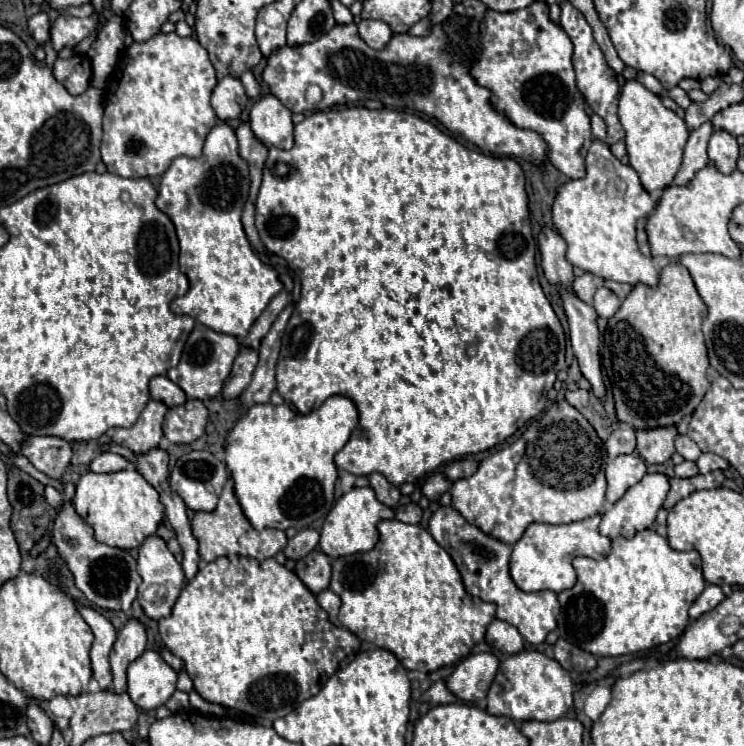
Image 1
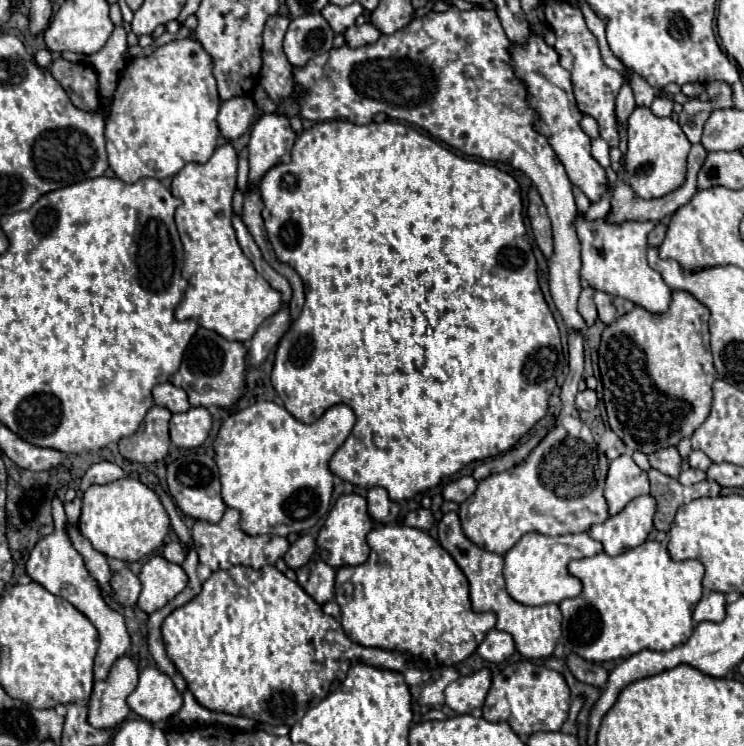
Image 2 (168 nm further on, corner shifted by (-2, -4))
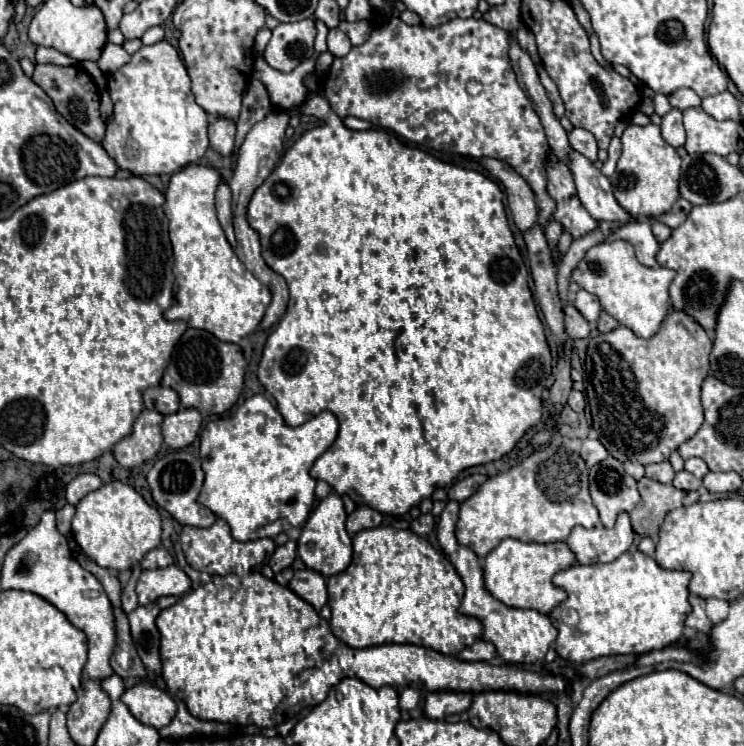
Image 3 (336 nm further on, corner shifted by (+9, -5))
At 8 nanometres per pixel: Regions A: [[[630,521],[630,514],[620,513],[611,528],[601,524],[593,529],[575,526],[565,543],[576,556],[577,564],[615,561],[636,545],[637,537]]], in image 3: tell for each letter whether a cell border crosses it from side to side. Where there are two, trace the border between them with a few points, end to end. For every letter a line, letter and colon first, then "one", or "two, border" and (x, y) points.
A: one

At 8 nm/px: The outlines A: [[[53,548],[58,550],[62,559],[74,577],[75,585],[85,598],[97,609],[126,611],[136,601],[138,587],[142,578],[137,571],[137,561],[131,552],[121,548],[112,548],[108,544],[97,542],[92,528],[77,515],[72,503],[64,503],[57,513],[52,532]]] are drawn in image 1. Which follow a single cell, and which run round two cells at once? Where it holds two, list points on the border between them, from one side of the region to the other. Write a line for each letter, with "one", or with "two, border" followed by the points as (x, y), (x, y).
A: one

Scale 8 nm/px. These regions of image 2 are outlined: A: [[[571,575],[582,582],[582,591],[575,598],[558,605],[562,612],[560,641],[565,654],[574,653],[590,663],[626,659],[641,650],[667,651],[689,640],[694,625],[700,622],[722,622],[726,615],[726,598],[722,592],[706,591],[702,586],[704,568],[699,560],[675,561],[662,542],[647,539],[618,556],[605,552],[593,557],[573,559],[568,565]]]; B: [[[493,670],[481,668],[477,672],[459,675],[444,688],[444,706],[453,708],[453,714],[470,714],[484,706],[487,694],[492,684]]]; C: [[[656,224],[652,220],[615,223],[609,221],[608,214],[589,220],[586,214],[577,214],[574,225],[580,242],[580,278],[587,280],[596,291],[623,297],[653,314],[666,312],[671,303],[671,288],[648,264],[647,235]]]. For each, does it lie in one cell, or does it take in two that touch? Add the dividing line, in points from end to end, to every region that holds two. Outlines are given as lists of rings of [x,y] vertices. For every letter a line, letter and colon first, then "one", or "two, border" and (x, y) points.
A: two, border (705, 590), (692, 610), (691, 617), (694, 624)
B: one
C: one

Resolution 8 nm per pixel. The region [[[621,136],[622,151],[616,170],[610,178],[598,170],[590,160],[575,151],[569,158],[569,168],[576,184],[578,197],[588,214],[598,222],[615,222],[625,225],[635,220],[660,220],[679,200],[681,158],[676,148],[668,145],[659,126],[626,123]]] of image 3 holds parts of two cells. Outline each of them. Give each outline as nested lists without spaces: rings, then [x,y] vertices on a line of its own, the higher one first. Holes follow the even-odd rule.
[[[626,123],[621,136],[622,151],[616,170],[609,181],[618,204],[635,220],[660,220],[679,200],[679,179],[681,179],[681,158],[676,148],[668,145],[659,126],[648,123],[645,126]]]
[[[574,150],[568,165],[578,197],[595,221],[615,222],[621,225],[635,222],[635,218],[616,201],[609,178],[606,178],[593,162]]]

